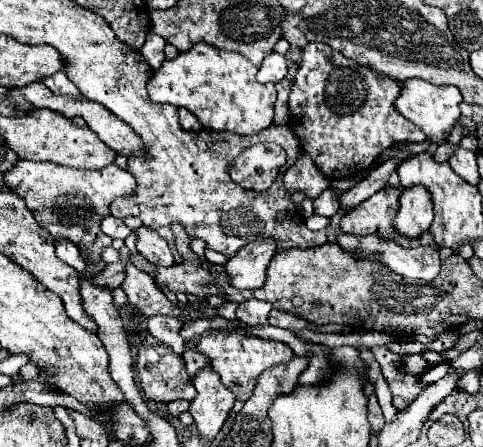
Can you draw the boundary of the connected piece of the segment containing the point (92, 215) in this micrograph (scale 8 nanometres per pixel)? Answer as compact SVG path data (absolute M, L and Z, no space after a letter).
M19 160L9 174L5 174L5 184L27 202L27 208L35 214L37 222L51 232L55 240L69 238L83 252L89 252L93 260L101 260L101 218L110 215L111 202L119 196L135 194L135 178L111 164L103 170L77 170L69 166L57 166L49 162L27 162Z

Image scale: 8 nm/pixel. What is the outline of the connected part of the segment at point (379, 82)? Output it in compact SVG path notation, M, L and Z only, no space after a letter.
M309 42L303 62L289 94L291 120L301 148L315 160L317 168L331 180L355 176L367 168L395 142L423 142L427 136L399 112L393 102L399 82L343 56L327 44Z

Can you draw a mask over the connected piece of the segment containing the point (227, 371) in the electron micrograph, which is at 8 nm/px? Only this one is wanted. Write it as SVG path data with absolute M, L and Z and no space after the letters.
M223 332L223 334L209 334L201 338L199 350L211 360L213 370L221 376L223 384L237 396L237 400L247 402L253 394L255 382L259 374L271 366L285 364L291 360L291 348L283 342L269 342L269 340L259 340L259 338L249 338L239 332Z

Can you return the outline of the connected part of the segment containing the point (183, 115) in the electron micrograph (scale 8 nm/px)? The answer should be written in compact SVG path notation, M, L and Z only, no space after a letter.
M179 108L179 124L187 132L199 132L199 130L203 130L201 122L191 112L185 112L185 108Z

